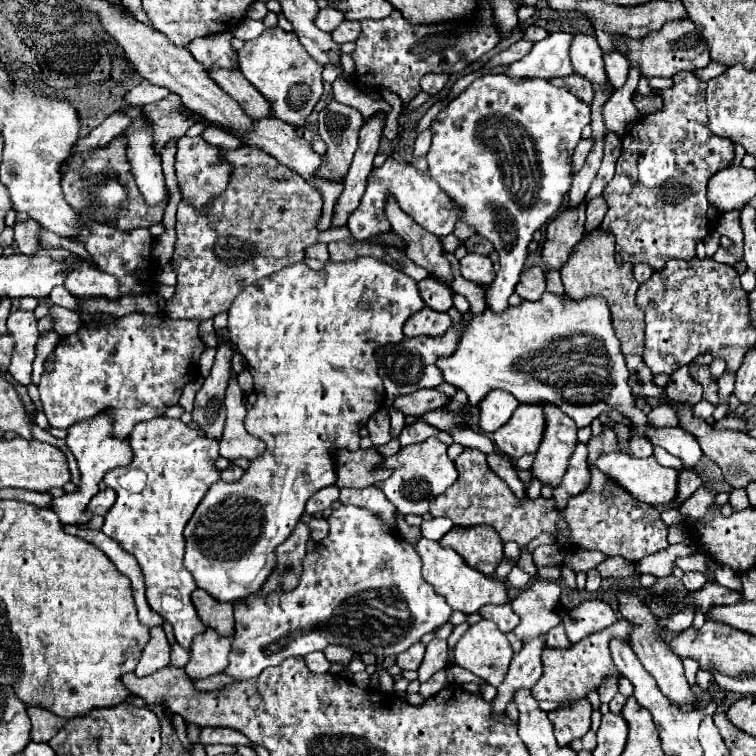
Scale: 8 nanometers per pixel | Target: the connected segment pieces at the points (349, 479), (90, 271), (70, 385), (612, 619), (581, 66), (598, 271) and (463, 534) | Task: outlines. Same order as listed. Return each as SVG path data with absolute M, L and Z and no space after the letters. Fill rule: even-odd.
M372 449L358 451L340 451L336 457L336 487L370 487L378 481L388 479L390 471L382 467L384 457Z
M86 261L76 263L76 271L66 275L64 287L78 299L92 299L92 297L106 297L110 301L120 299L120 283L104 271L88 265Z
M132 313L122 319L116 319L114 325L94 325L84 323L78 335L62 337L56 347L54 369L42 373L40 397L44 403L44 413L52 427L68 429L80 421L92 419L96 415L112 415L112 435L116 439L128 439L132 427L140 421L148 421L166 413L168 407L176 405L182 393L182 387L198 377L198 359L206 345L198 335L198 319L172 321L166 313L144 315Z
M592 599L592 601L580 603L570 611L564 611L562 623L566 627L568 641L578 643L580 639L616 623L616 615L608 603L600 599Z
M576 33L570 45L570 59L578 75L586 77L592 83L600 83L600 85L608 83L608 77L604 71L602 49L598 47L598 41L594 35Z
M600 227L584 233L584 239L576 245L576 251L572 251L572 259L568 259L568 263L564 263L564 267L560 269L562 275L562 285L568 297L572 299L582 299L588 295L602 295L608 301L608 307L612 311L612 319L614 319L614 329L616 335L622 343L622 353L626 357L626 367L630 371L630 387L632 393L636 397L660 397L660 401L664 405L674 407L666 395L664 389L654 385L652 381L652 371L644 365L642 361L642 351L644 351L644 311L640 311L640 307L636 305L636 291L638 291L638 281L632 275L632 263L618 263L614 257L614 239L612 233L602 231Z
M476 525L476 527L452 527L442 539L442 547L452 547L464 561L484 573L492 575L498 563L504 559L504 543L496 535L494 527Z

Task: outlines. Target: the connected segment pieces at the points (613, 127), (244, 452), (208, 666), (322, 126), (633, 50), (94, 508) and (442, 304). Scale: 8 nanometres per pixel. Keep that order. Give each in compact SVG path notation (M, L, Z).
M632 67L628 83L624 83L624 87L616 89L614 95L604 105L604 123L606 123L606 129L612 131L612 133L616 133L618 137L626 135L628 129L640 117L638 109L632 103L632 93L636 91L638 81L640 81L640 69Z
M232 371L230 385L226 389L226 425L224 425L224 435L220 441L220 457L226 459L236 459L236 457L246 457L248 461L256 459L264 451L264 443L244 429L244 393L236 381L236 371Z
M206 629L206 633L194 639L190 649L190 661L184 669L194 681L222 673L228 665L230 649L232 637L220 637L214 629Z
M332 101L318 115L318 135L326 143L318 177L328 181L342 181L352 163L352 155L358 147L358 131L364 125L364 117L358 109Z
M690 19L664 23L664 27L644 39L628 39L616 35L616 45L628 57L632 65L640 65L642 75L650 77L674 77L678 71L696 71L710 65L708 47L704 47L704 39L700 39L696 25Z
M104 489L104 491L98 491L90 503L88 503L88 509L94 513L94 515L106 515L108 509L114 505L116 501L116 493L112 489Z
M434 277L422 279L418 283L418 291L420 291L420 297L424 299L426 307L430 307L434 311L448 311L452 307L452 291Z

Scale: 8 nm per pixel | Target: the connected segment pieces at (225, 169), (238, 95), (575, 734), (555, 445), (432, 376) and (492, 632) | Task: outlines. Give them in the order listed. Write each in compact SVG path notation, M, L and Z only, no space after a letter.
M180 137L176 141L176 175L180 193L184 199L190 199L194 207L204 207L210 199L220 195L232 175L232 165L218 157L218 147L206 143L202 137Z
M210 67L208 71L212 75L212 79L216 81L216 85L220 89L224 89L224 93L228 93L232 99L236 99L236 103L240 103L240 107L244 109L244 113L252 119L262 119L262 117L270 117L270 107L268 103L262 99L262 95L248 83L248 79L244 79L244 75L240 75L238 69L222 69L222 67Z
M588 699L572 701L570 707L548 713L554 725L554 735L558 745L566 747L572 741L580 739L582 735L586 735L590 729L590 715L592 715L592 705Z
M544 405L542 409L546 415L546 433L534 457L532 475L542 485L558 487L564 471L568 469L568 459L576 449L578 427L576 423L572 423L572 419L568 419L568 415L562 415L556 405Z
M464 313L460 323L454 323L442 337L404 337L400 343L394 345L386 345L382 349L376 351L376 359L378 359L378 375L384 381L386 387L386 403L384 407L390 413L390 421L392 421L392 437L396 439L404 427L404 415L400 415L400 411L396 411L396 407L392 407L392 399L396 399L396 395L408 395L414 393L418 389L434 389L438 387L444 379L436 367L436 359L440 357L448 357L452 351L456 351L456 343L460 341L460 331L464 331L464 327L470 323L472 313Z
M480 619L476 625L470 625L454 649L456 665L468 669L470 673L478 675L480 679L484 679L486 683L490 683L494 687L498 687L504 681L512 655L514 653L512 653L512 647L510 647L506 635L490 619Z

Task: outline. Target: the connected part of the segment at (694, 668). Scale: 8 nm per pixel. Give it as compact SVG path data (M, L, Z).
M686 658L682 660L686 679L690 686L696 684L696 673L700 669L700 665L696 660Z

